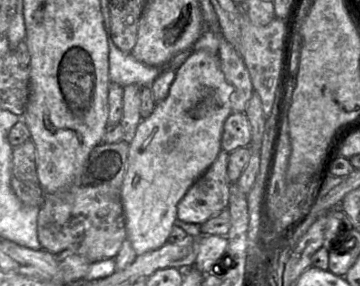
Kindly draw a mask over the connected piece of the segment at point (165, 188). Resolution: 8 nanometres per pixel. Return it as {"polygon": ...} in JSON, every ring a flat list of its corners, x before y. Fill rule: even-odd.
{"polygon":[[199,50,191,54,176,70,168,96,156,103,151,115,142,119,129,143,127,169,121,188,126,237,137,256,159,249,167,243,177,219,177,205,188,189,212,165,219,155,221,137,231,108,232,87,221,70,217,53]]}

